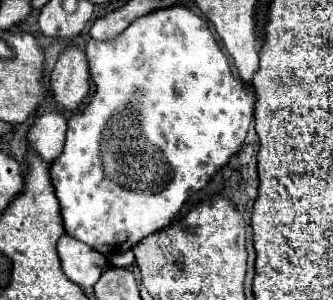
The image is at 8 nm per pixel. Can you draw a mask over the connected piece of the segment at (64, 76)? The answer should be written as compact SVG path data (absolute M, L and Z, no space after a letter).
M68 45L56 61L50 83L58 105L66 111L76 109L90 89L90 65L86 53L76 45Z

